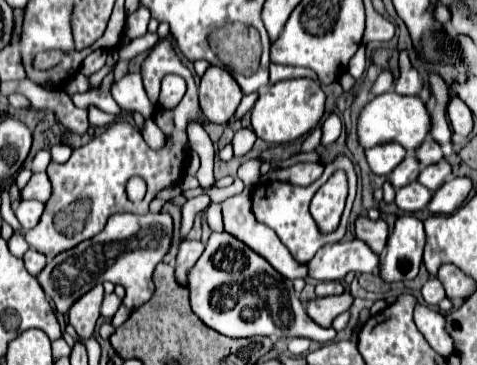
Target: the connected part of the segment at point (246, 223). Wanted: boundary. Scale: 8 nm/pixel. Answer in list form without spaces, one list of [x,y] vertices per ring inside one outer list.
[[[246,187],[240,195],[234,195],[222,203],[222,217],[224,217],[226,233],[230,233],[238,241],[242,241],[246,247],[250,247],[254,253],[264,257],[280,275],[284,275],[286,279],[298,279],[298,277],[306,279],[306,267],[300,263],[294,263],[294,257],[286,251],[286,247],[282,247],[282,241],[274,235],[274,231],[270,231],[266,225],[254,219],[254,213],[250,209],[250,187]]]

